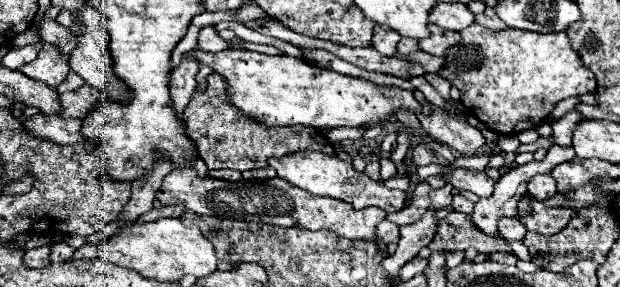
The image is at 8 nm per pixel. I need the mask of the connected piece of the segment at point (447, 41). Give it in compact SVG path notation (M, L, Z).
M428 24L428 28L430 28L430 36L424 38L424 40L420 40L418 42L418 48L422 52L432 54L432 56L444 56L446 50L460 40L460 34L458 32L450 32L450 30L438 28L434 24Z

